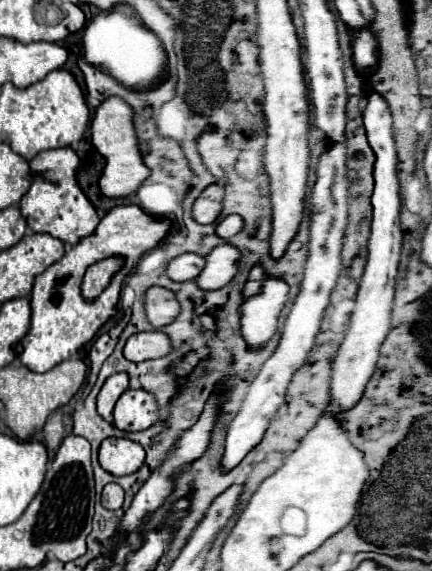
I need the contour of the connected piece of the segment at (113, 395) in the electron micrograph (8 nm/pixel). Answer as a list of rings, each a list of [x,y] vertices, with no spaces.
[[[114,373],[112,377],[106,379],[106,383],[102,385],[96,405],[98,405],[98,413],[102,415],[102,419],[112,421],[112,409],[118,401],[118,397],[128,389],[128,375],[126,373]]]

